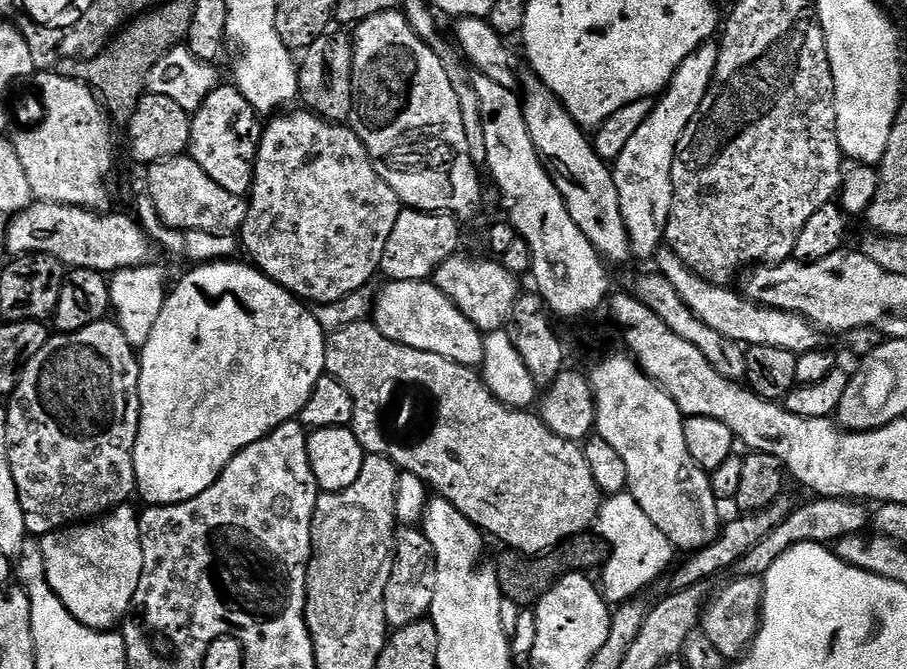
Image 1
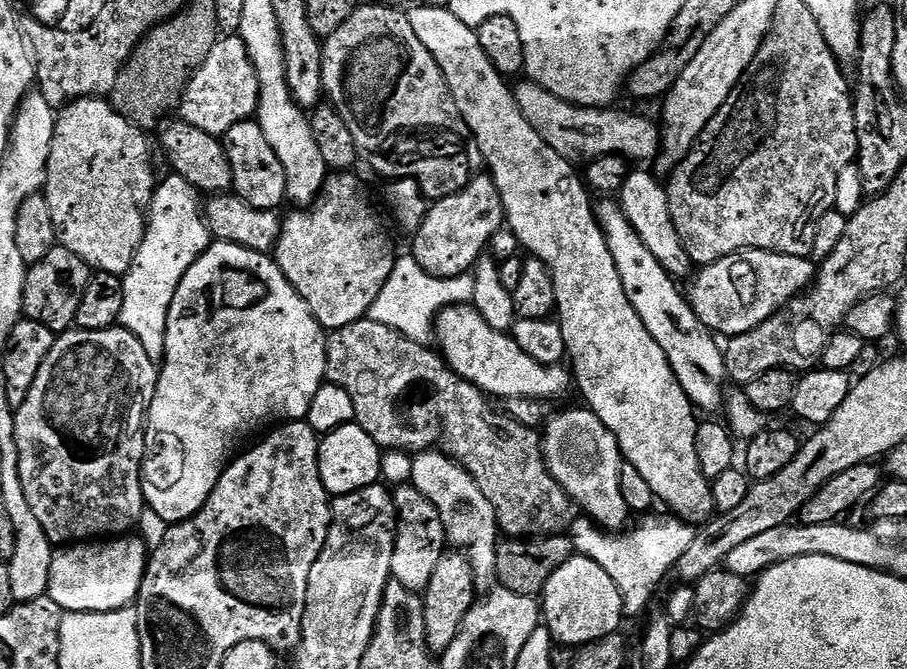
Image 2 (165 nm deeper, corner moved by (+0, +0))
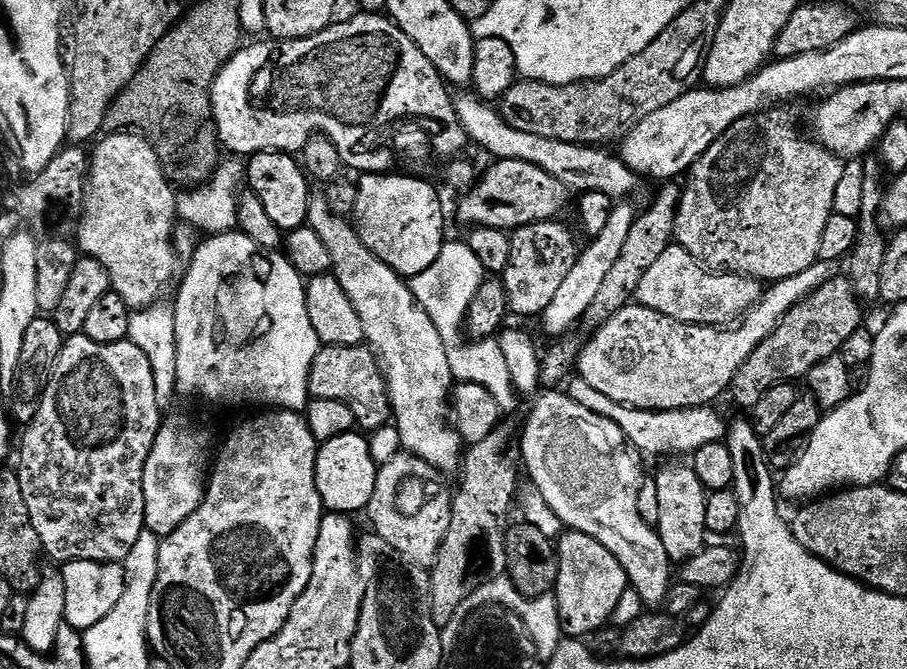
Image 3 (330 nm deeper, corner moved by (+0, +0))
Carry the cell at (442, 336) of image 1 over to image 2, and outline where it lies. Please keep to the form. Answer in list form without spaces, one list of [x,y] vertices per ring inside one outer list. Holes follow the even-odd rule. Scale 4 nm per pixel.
[[[452,305],[436,315],[435,343],[440,343],[442,359],[456,375],[469,380],[475,388],[495,398],[534,398],[547,401],[550,396],[564,396],[574,384],[574,377],[563,363],[540,364],[521,350],[511,335],[492,329],[473,305]]]

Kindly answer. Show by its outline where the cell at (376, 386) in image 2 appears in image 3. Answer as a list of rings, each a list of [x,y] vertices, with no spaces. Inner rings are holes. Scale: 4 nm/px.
[[[368,346],[321,347],[310,370],[308,395],[317,400],[330,398],[350,406],[361,429],[383,428],[392,420],[392,405],[388,402],[388,386],[384,382],[384,373],[376,353]]]

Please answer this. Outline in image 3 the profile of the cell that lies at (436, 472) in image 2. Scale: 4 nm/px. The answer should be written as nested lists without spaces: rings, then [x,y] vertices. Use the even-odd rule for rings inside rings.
[[[311,195],[306,224],[318,234],[318,238],[326,246],[332,262],[331,273],[358,312],[364,327],[364,339],[379,359],[384,382],[388,386],[392,420],[400,435],[401,449],[409,456],[417,456],[430,462],[430,466],[434,466],[441,474],[449,474],[448,472],[452,471],[455,473],[462,464],[462,441],[450,423],[450,393],[454,387],[454,377],[451,367],[440,368],[442,334],[438,334],[438,326],[434,326],[430,314],[426,314],[416,303],[409,283],[366,248],[355,227],[345,217],[329,210],[325,195]]]

